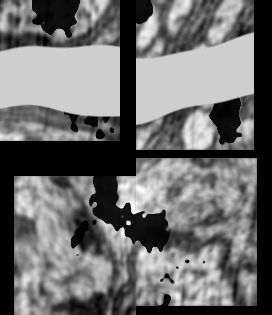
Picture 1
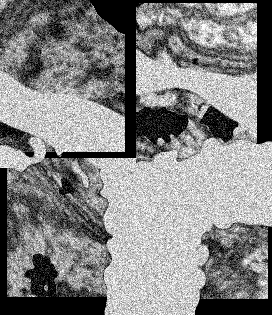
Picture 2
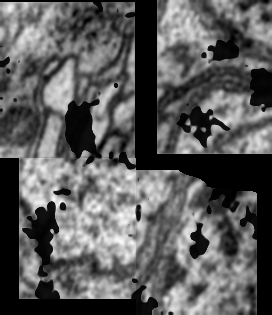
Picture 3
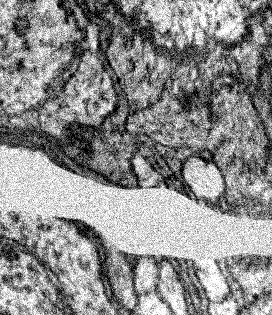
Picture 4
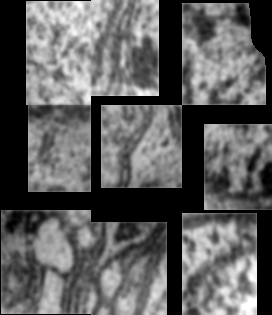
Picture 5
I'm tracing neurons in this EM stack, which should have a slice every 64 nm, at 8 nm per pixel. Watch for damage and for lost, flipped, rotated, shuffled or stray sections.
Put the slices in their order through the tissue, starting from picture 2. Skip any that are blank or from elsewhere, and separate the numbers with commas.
2, 3, 5, 1, 4

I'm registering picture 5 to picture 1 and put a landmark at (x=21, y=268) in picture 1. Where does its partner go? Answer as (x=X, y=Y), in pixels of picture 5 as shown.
(x=223, y=85)

